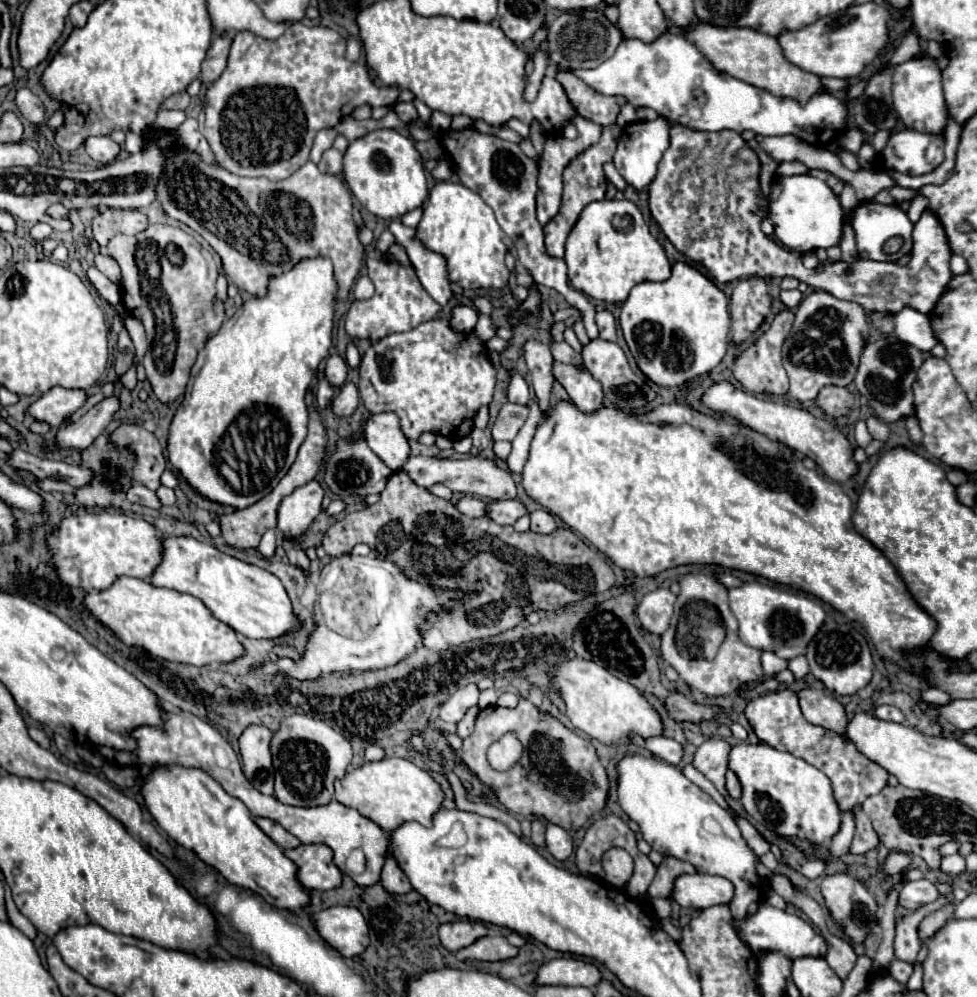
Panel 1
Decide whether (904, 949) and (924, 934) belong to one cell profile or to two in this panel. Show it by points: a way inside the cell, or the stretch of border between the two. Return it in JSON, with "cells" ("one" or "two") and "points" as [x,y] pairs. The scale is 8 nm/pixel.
{"cells":"two","points":[[922,943],[918,937],[918,927],[921,920],[931,912],[943,909],[952,902]]}

